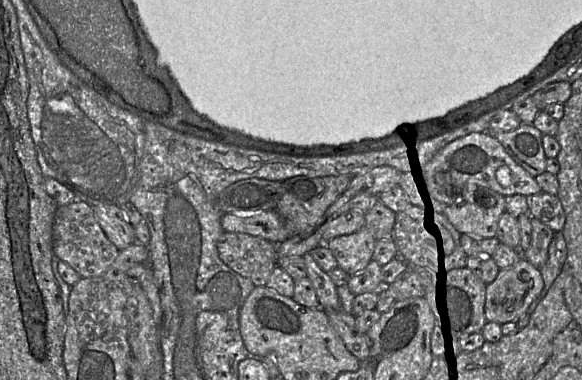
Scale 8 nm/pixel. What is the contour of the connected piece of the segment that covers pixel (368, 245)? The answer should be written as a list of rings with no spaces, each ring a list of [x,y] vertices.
[[[364,226],[353,234],[335,237],[325,245],[334,255],[338,267],[353,276],[363,271],[372,260],[376,241]]]

